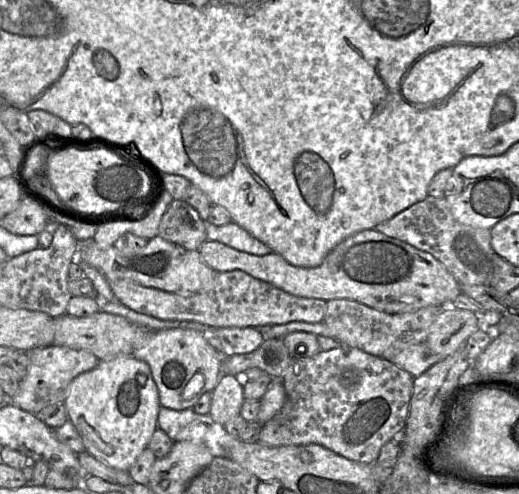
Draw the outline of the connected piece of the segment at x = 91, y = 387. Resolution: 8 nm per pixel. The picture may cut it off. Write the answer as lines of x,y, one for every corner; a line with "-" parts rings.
128,355
101,360
92,370
75,377
64,407
85,452
109,467
127,472
148,446
161,405
148,364

